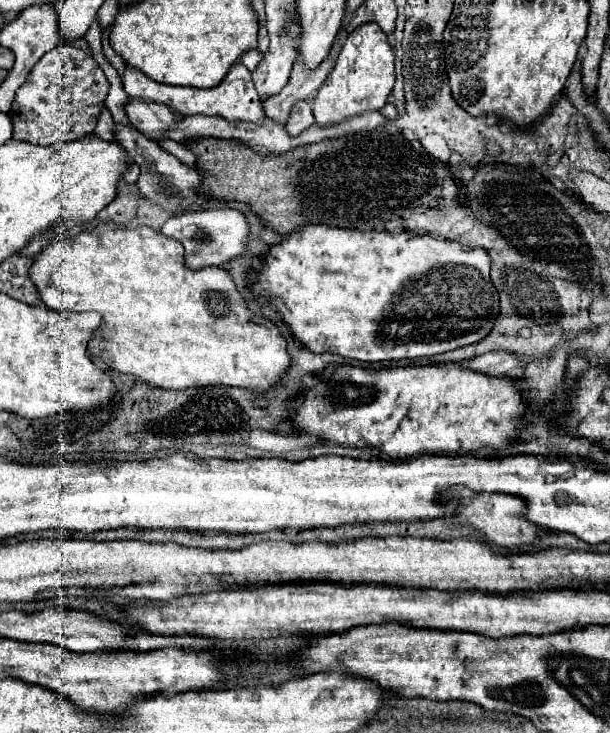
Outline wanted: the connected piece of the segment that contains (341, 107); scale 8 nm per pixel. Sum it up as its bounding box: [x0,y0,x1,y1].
[313,21,395,127]

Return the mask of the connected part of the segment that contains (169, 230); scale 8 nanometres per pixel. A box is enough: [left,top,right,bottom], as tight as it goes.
[161,209,249,269]

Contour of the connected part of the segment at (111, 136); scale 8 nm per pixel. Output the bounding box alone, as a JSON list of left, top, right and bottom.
[95,107,117,141]

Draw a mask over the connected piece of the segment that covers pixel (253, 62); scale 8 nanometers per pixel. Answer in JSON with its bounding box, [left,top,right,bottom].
[241,49,263,71]

